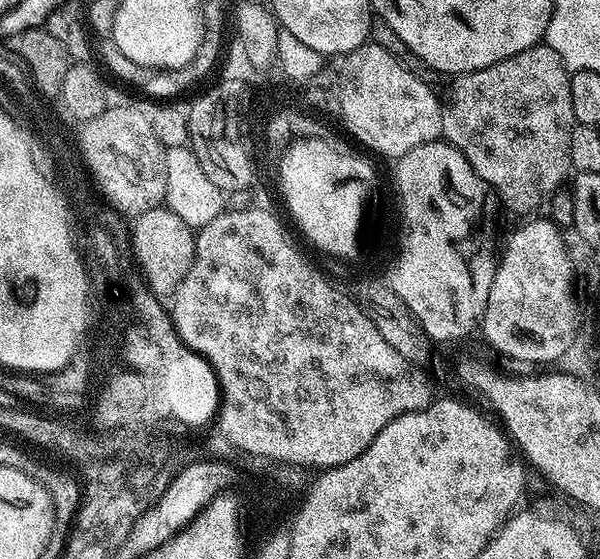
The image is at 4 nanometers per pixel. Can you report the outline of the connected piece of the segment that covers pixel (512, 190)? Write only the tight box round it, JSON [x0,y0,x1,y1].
[442,42,576,212]

